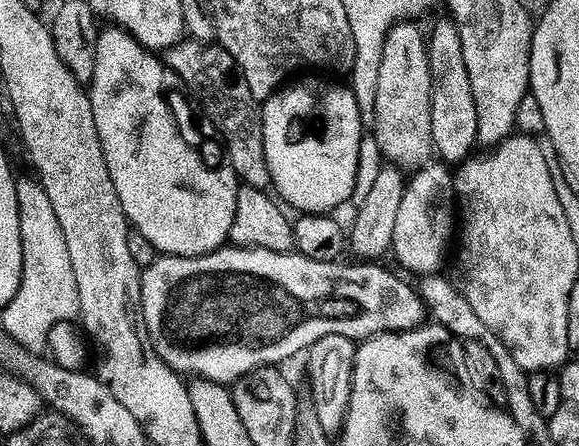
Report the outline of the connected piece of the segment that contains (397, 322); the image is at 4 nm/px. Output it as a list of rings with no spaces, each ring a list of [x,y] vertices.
[[[226,245],[216,247],[206,255],[162,255],[158,254],[153,262],[148,264],[140,272],[141,276],[141,316],[145,322],[145,328],[149,333],[149,340],[153,348],[159,353],[159,357],[168,367],[180,373],[182,376],[197,376],[202,379],[210,379],[216,383],[232,384],[233,380],[253,371],[256,367],[268,367],[281,365],[284,359],[297,355],[301,350],[312,348],[315,341],[319,341],[325,335],[342,335],[354,341],[370,339],[373,335],[382,333],[404,333],[420,327],[426,322],[427,308],[421,301],[416,286],[404,283],[393,271],[388,271],[377,261],[353,261],[357,263],[345,263],[346,261],[315,261],[311,257],[302,255],[296,250],[272,251],[266,247],[242,247],[240,245]]]

